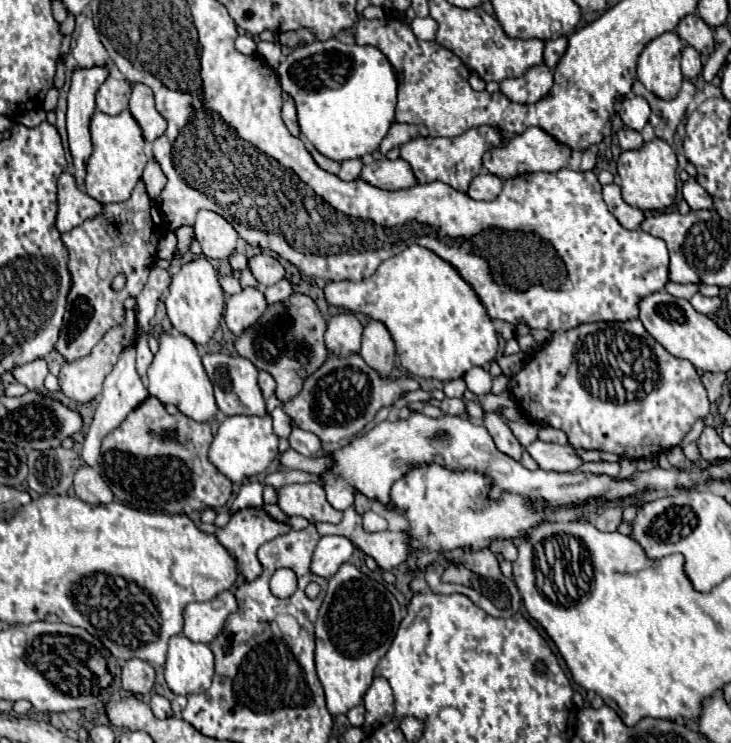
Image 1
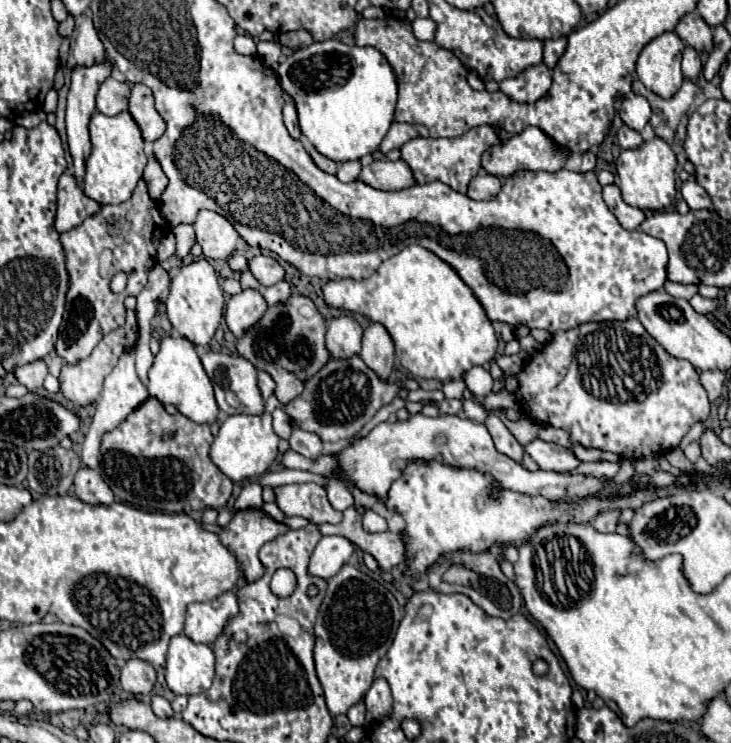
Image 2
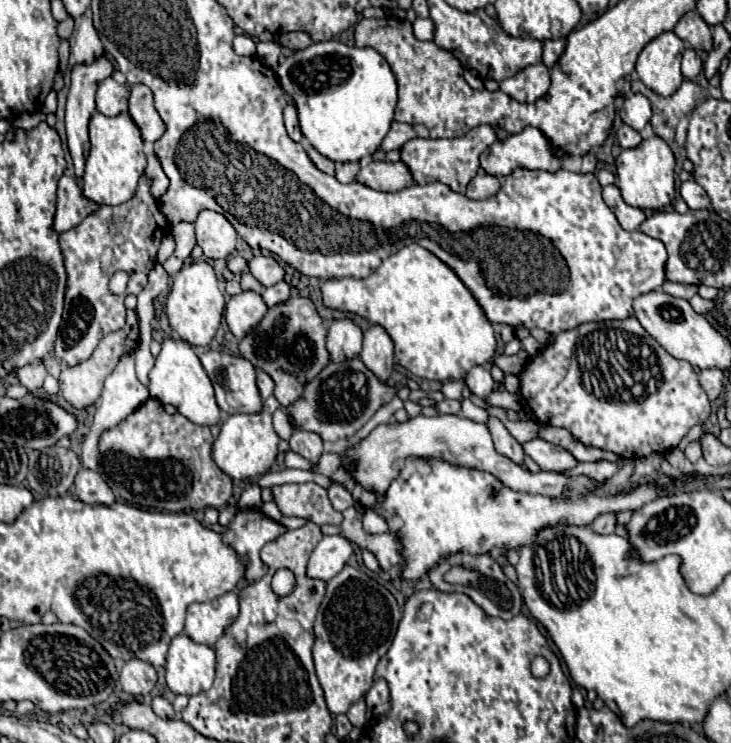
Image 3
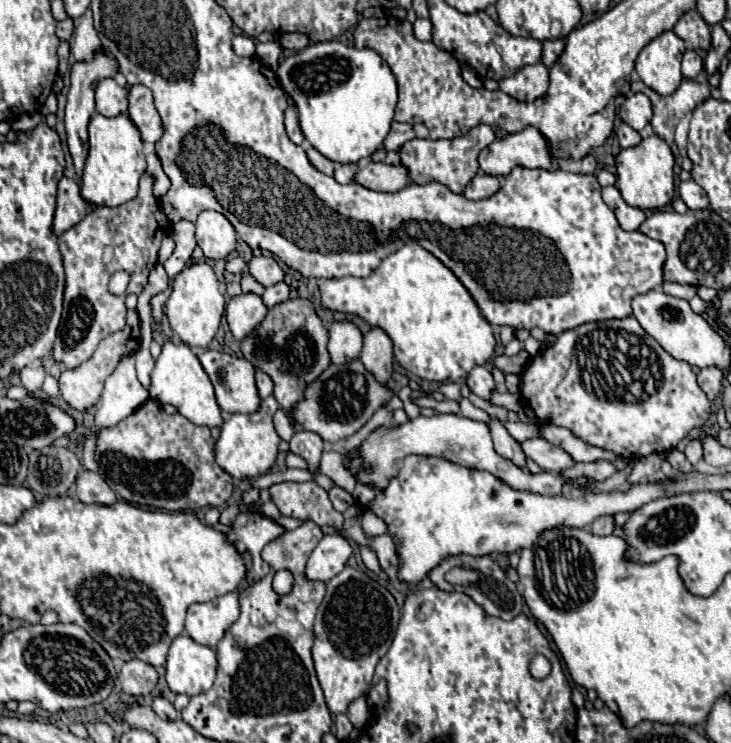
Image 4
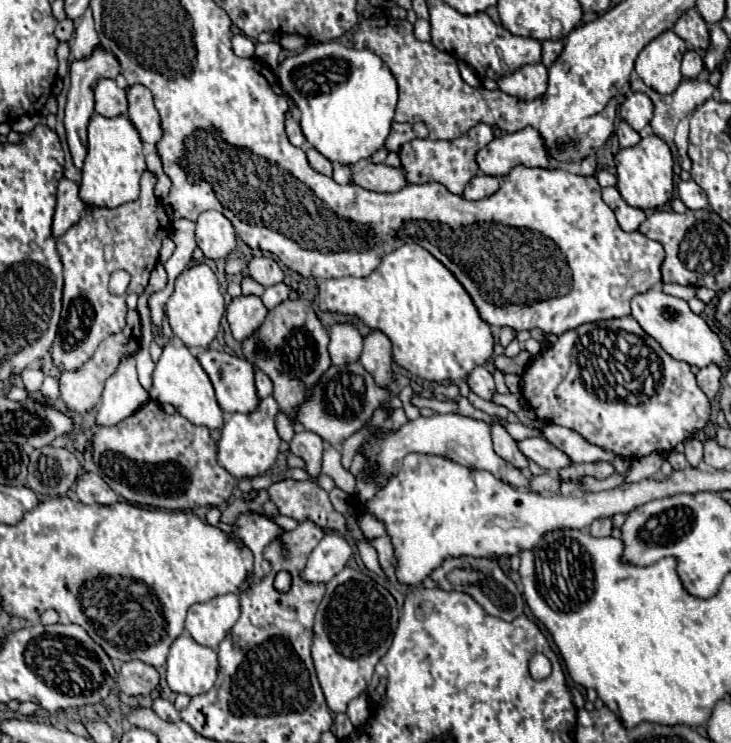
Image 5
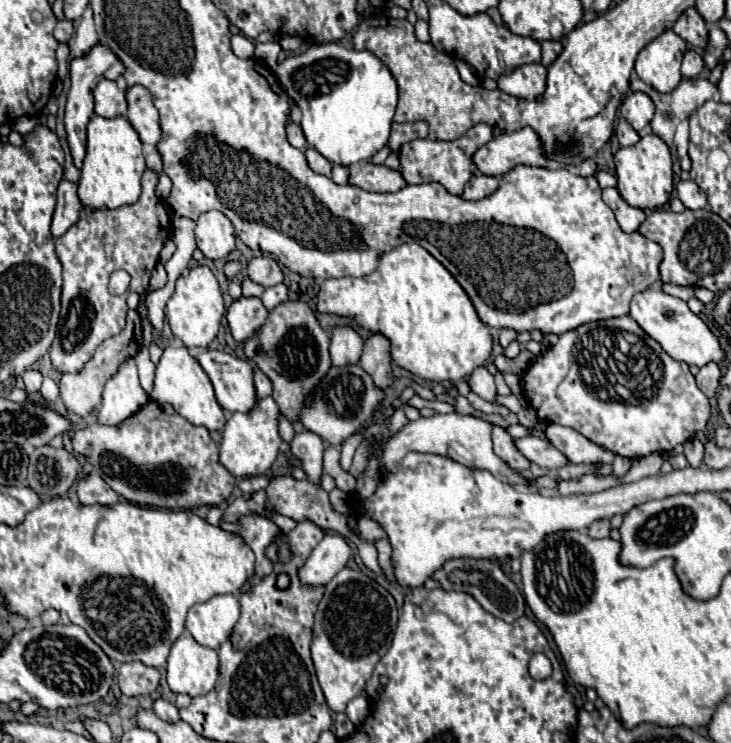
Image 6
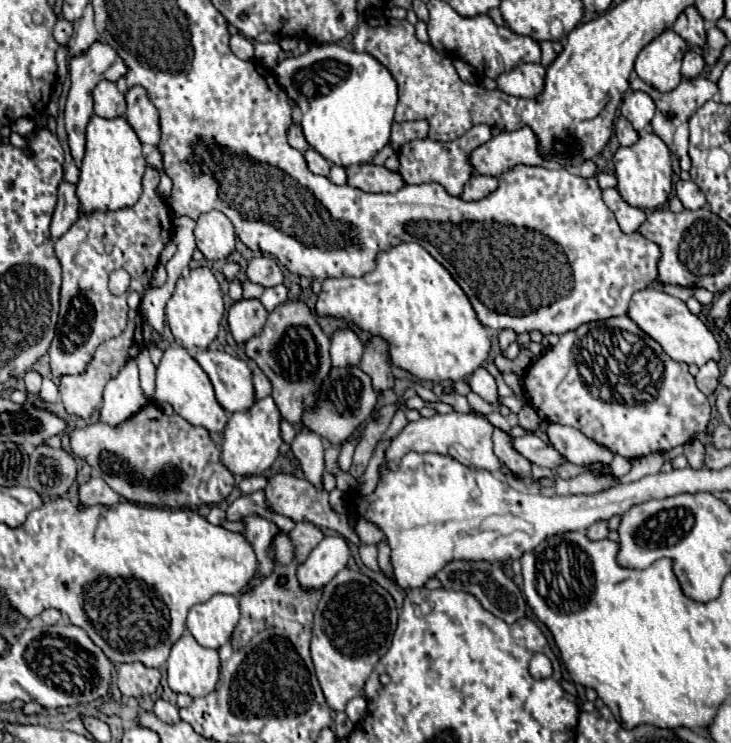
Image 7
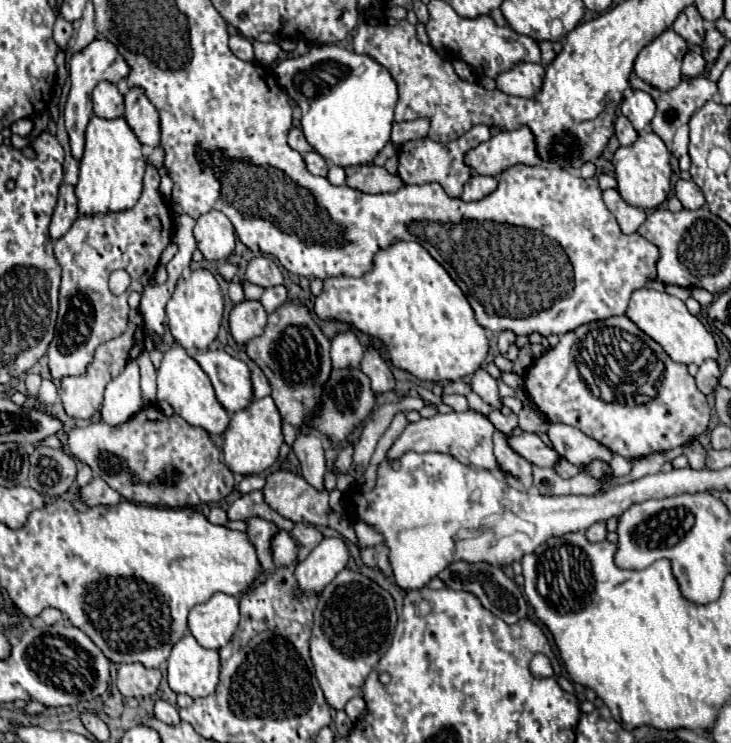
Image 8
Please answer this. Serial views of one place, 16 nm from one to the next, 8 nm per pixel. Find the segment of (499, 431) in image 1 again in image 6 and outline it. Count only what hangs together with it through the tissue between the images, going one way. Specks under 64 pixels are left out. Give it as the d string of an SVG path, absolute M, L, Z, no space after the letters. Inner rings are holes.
M496 426L494 432L492 432L492 440L494 440L494 452L496 452L496 456L500 460L504 460L512 470L516 470L522 476L526 476L528 470L530 470L530 462L516 450L516 446L512 442L512 436L506 430Z

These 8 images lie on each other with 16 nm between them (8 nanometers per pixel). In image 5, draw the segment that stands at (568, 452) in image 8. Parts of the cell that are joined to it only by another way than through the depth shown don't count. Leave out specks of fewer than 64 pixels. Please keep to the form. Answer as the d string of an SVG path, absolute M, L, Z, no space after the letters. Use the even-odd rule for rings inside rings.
M548 424L542 432L544 432L546 440L550 444L554 444L556 448L560 448L574 464L594 463L598 461L612 463L616 457L613 452L604 450L592 444L592 442L588 442L586 438L582 438L578 432L574 432L570 428Z

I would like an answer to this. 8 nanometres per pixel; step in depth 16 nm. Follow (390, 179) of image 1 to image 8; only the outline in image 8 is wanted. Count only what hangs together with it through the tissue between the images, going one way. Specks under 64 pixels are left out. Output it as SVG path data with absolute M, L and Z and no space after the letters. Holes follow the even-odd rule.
M364 164L364 166L350 166L346 170L346 186L356 188L364 194L382 194L382 192L396 192L402 186L402 180L394 174L388 174L384 166Z

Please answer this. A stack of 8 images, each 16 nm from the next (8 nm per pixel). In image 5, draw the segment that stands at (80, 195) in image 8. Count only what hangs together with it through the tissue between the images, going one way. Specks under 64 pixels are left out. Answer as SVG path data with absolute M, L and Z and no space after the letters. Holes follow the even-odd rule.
M94 114L88 124L88 154L80 178L80 200L88 208L118 208L140 194L140 176L146 170L142 142L126 116L104 118Z

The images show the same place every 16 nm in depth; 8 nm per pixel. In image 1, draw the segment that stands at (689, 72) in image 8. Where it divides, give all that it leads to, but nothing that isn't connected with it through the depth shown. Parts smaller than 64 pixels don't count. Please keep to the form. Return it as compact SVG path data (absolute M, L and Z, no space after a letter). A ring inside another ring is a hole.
M686 46L682 52L682 74L686 78L696 78L700 72L702 72L702 56L692 46Z

